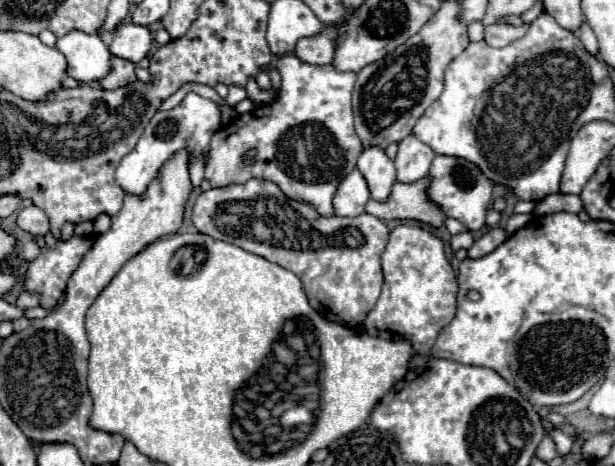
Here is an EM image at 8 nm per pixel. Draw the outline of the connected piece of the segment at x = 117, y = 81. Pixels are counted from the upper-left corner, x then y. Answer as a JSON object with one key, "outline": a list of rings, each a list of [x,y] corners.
{"outline":[[[112,57],[112,71],[100,81],[100,85],[104,89],[118,89],[118,87],[126,87],[130,83],[136,81],[136,65],[120,59],[120,57]]]}

